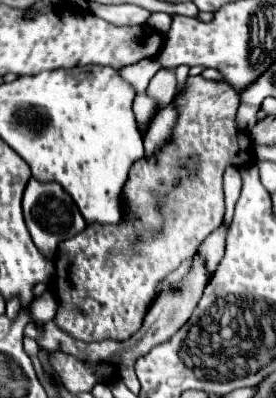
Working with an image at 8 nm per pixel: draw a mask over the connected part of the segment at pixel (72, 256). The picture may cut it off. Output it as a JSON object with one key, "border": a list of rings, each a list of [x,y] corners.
{"border":[[[189,76],[183,90],[175,92],[173,96],[173,108],[177,110],[177,122],[173,128],[173,138],[169,142],[163,144],[163,148],[159,148],[151,158],[141,158],[131,166],[129,178],[123,186],[123,194],[121,194],[121,214],[123,224],[121,226],[105,226],[99,222],[93,222],[77,236],[65,240],[59,244],[57,250],[61,250],[61,254],[57,254],[55,258],[55,292],[57,292],[57,300],[61,302],[61,310],[57,310],[55,314],[55,324],[63,330],[69,332],[73,338],[85,340],[85,342],[99,342],[99,340],[115,340],[115,342],[123,342],[127,338],[131,338],[143,324],[143,318],[149,310],[149,304],[155,300],[155,292],[157,286],[161,284],[161,280],[165,276],[169,276],[173,270],[177,270],[177,266],[181,266],[181,262],[193,258],[197,254],[197,246],[201,246],[201,242],[213,232],[217,230],[217,226],[223,224],[223,214],[225,214],[225,202],[223,202],[223,172],[227,166],[245,166],[251,164],[255,160],[255,150],[251,144],[251,138],[245,130],[241,130],[237,126],[237,106],[235,106],[235,90],[225,82],[225,80],[205,80],[203,76]]]}

